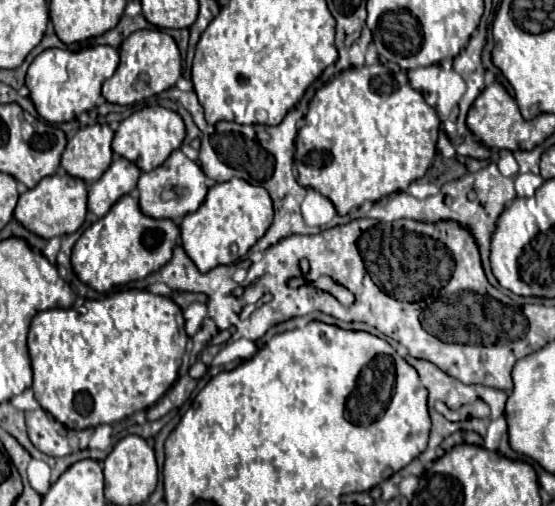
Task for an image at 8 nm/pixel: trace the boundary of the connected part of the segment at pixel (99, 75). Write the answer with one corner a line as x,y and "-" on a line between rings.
92,46
78,52
48,48
40,52
28,68
26,86
30,90
30,100
46,122
68,122
80,112
88,112
98,104
102,84
114,74
118,60
118,50
112,46

